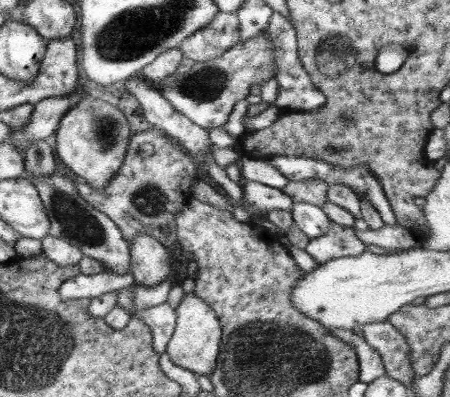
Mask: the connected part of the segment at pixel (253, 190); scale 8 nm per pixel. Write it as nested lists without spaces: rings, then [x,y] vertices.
[[[245,181],[242,186],[244,200],[232,203],[230,211],[239,222],[252,222],[256,218],[266,217],[269,211],[282,209],[292,211],[293,199],[281,189],[263,185],[258,181]]]

